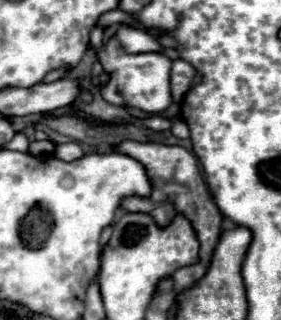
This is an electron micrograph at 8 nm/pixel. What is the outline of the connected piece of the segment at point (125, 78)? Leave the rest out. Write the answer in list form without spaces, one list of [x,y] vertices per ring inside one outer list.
[[[112,37],[100,51],[100,63],[104,69],[114,69],[114,77],[110,79],[110,85],[106,85],[106,89],[100,89],[106,101],[122,107],[136,107],[146,113],[162,113],[172,103],[172,95],[170,95],[172,61],[168,57],[162,57],[160,53],[126,55],[120,49],[118,39]]]

